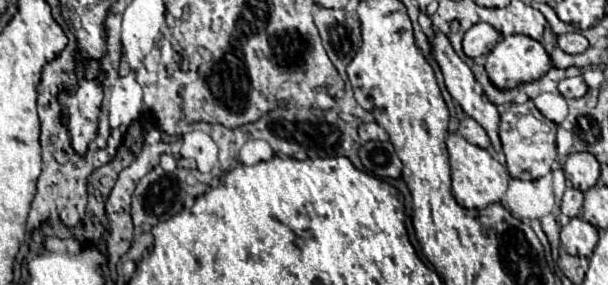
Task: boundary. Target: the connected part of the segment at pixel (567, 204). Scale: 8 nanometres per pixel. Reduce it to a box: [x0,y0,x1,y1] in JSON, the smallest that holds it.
[562,186,584,218]

